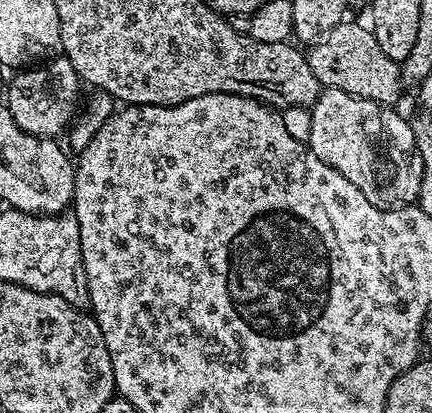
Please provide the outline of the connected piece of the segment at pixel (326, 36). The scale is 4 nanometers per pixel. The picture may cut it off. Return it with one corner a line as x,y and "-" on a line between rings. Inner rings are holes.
342,21
329,29
318,40
306,48
309,69
317,77
320,88
345,89
353,97
377,101
384,105
398,104
403,91
403,79
399,76
400,64
384,54
370,26

